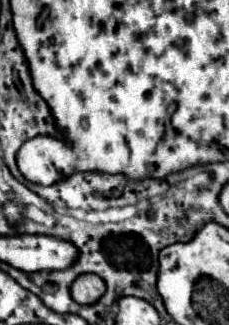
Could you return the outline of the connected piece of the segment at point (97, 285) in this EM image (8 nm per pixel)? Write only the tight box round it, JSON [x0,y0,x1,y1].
[71,274,105,304]

